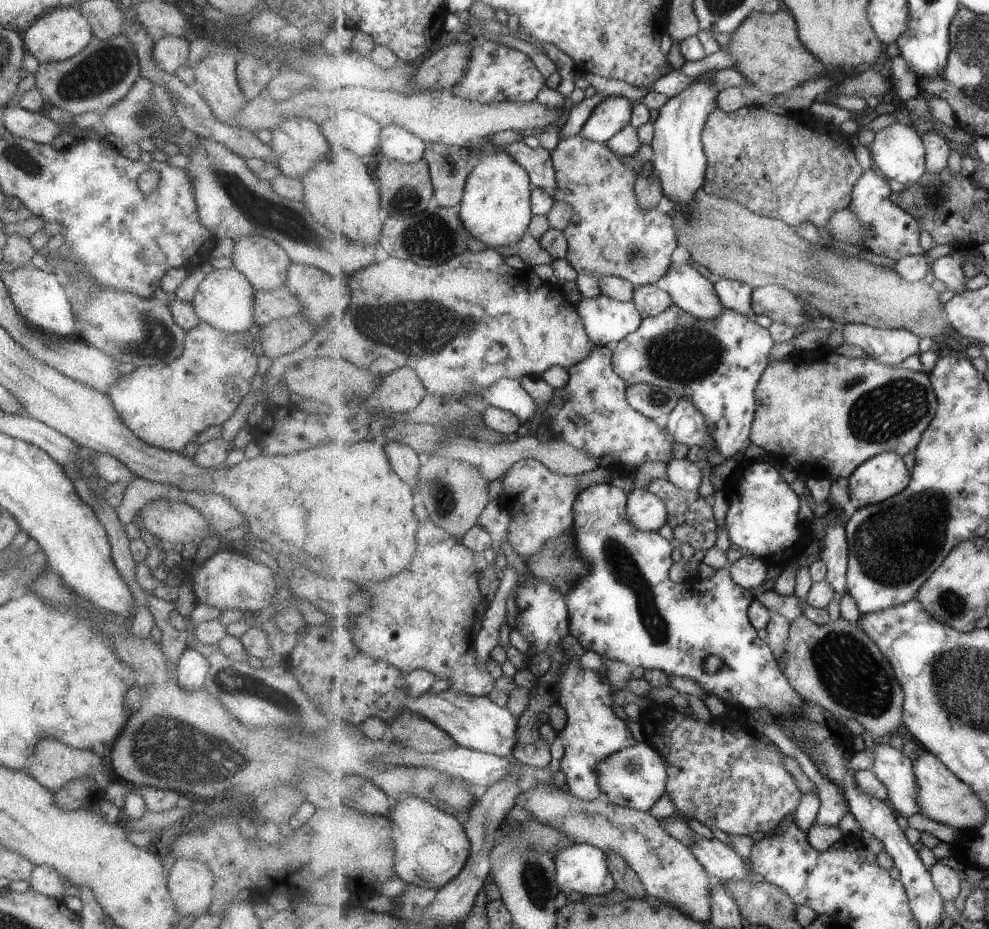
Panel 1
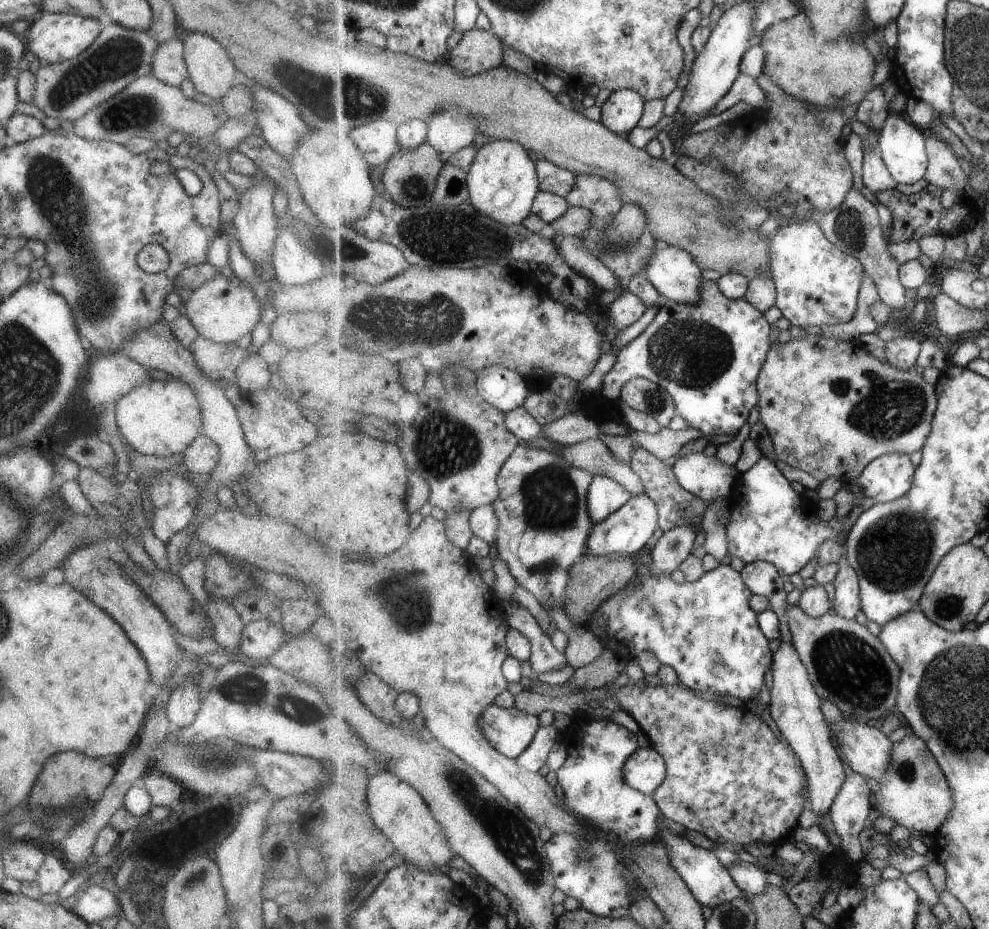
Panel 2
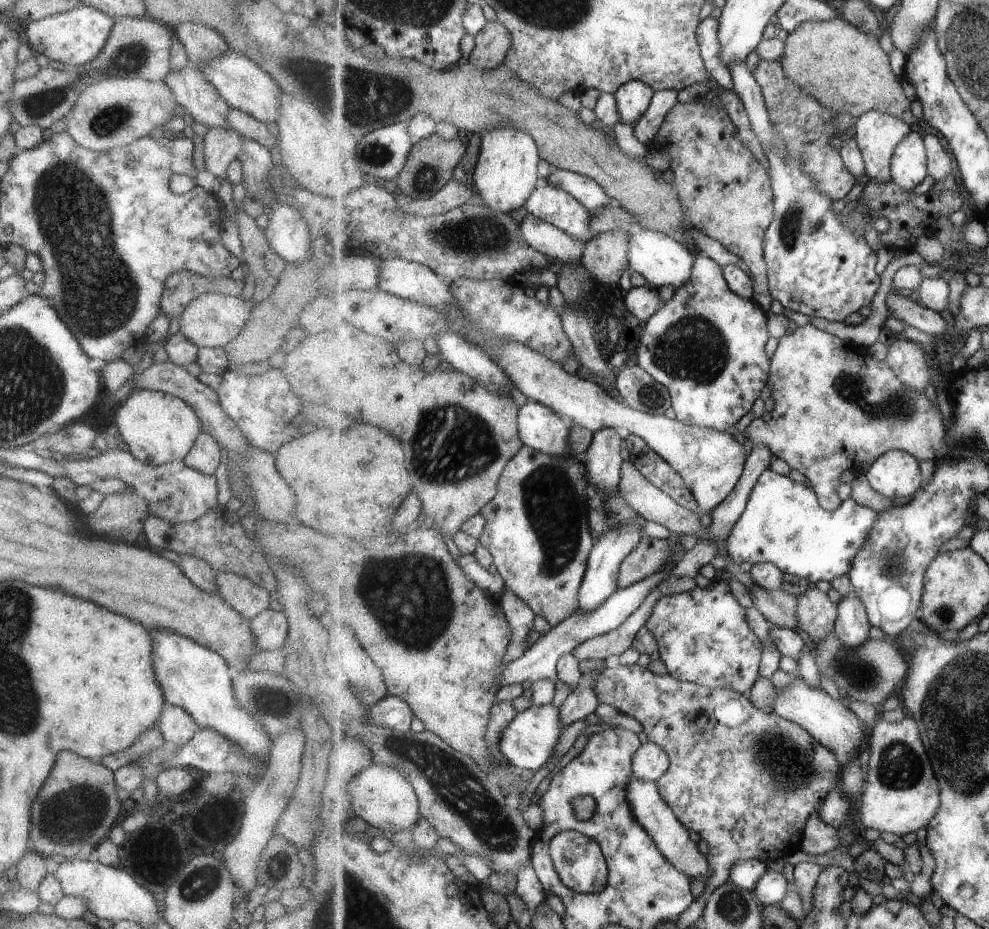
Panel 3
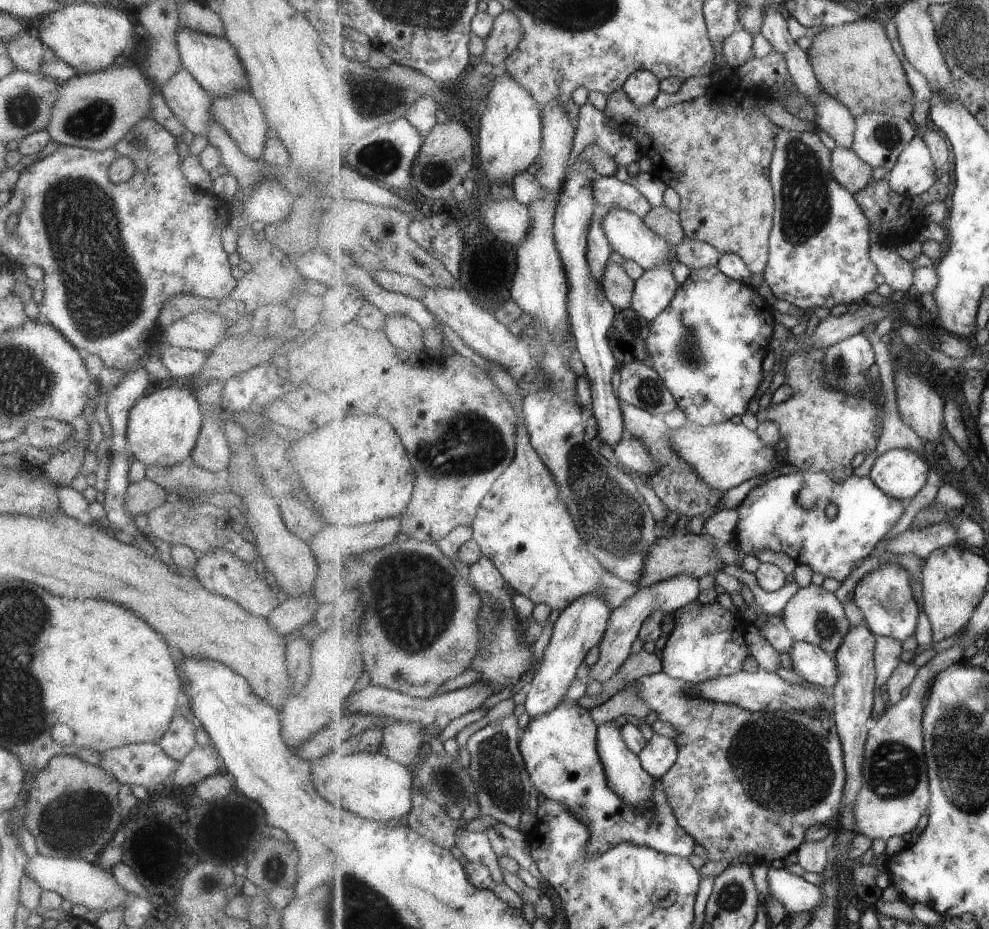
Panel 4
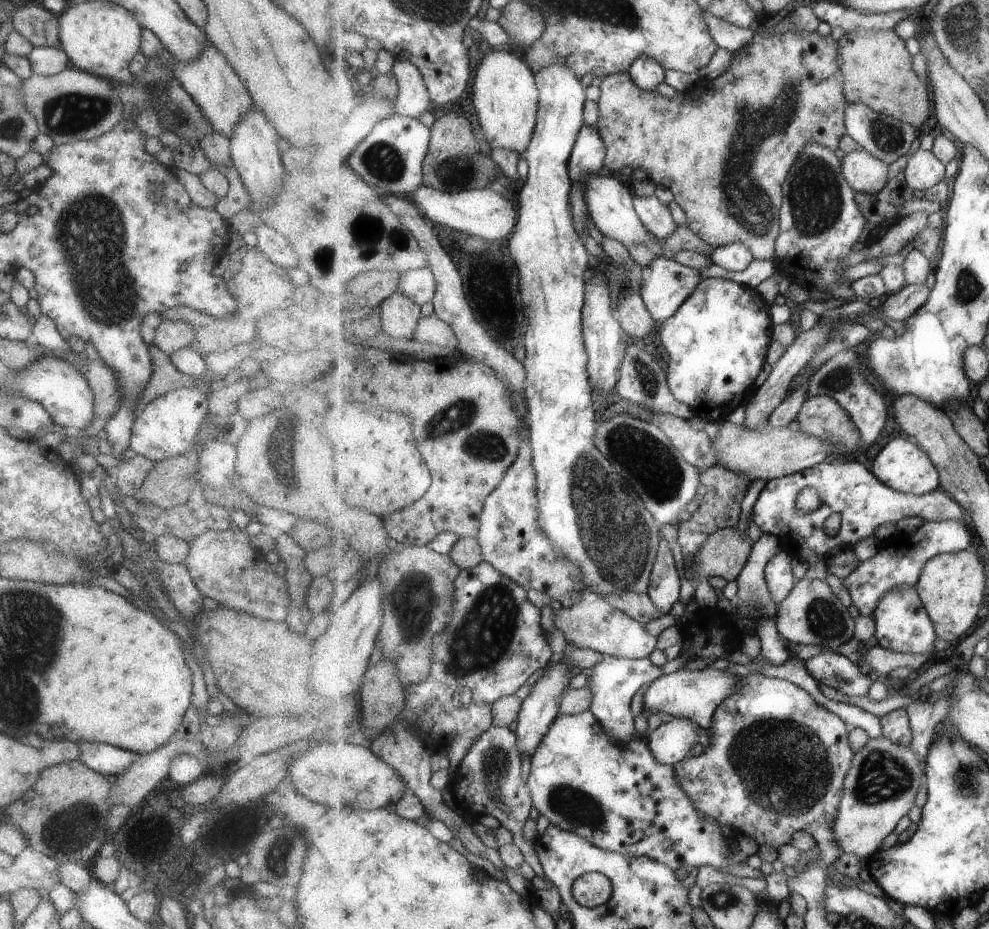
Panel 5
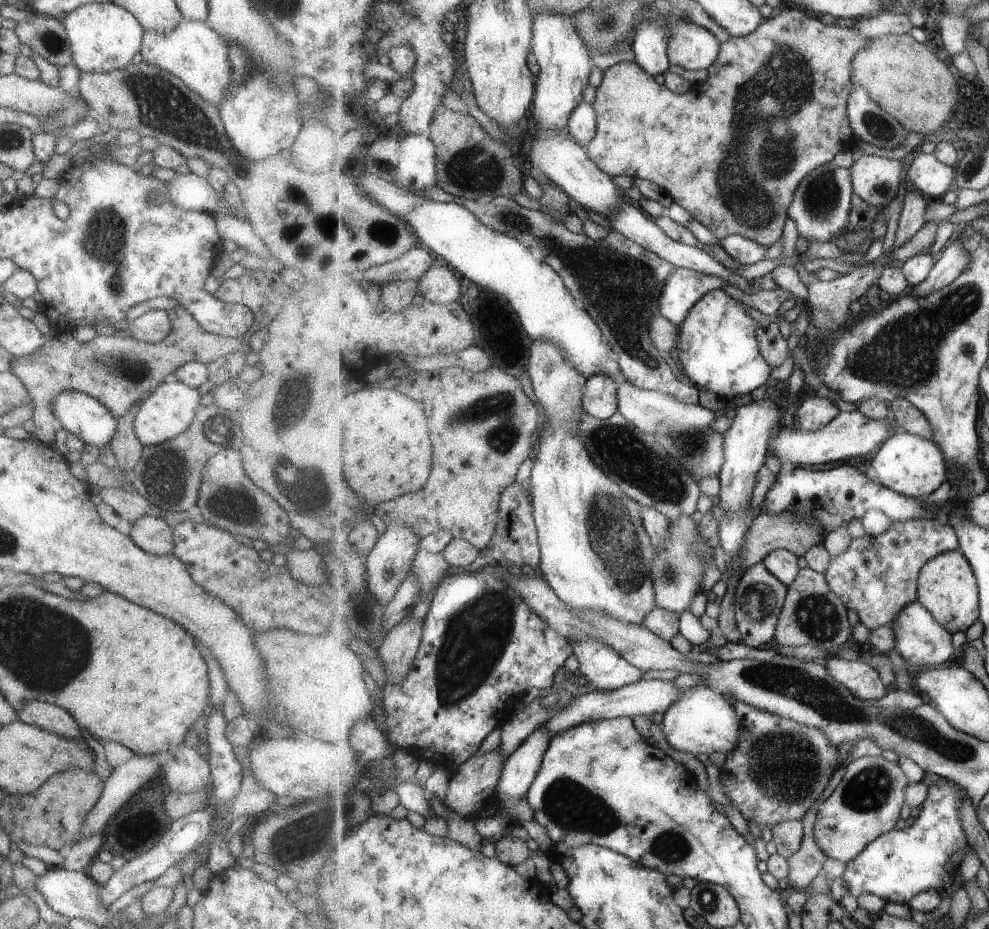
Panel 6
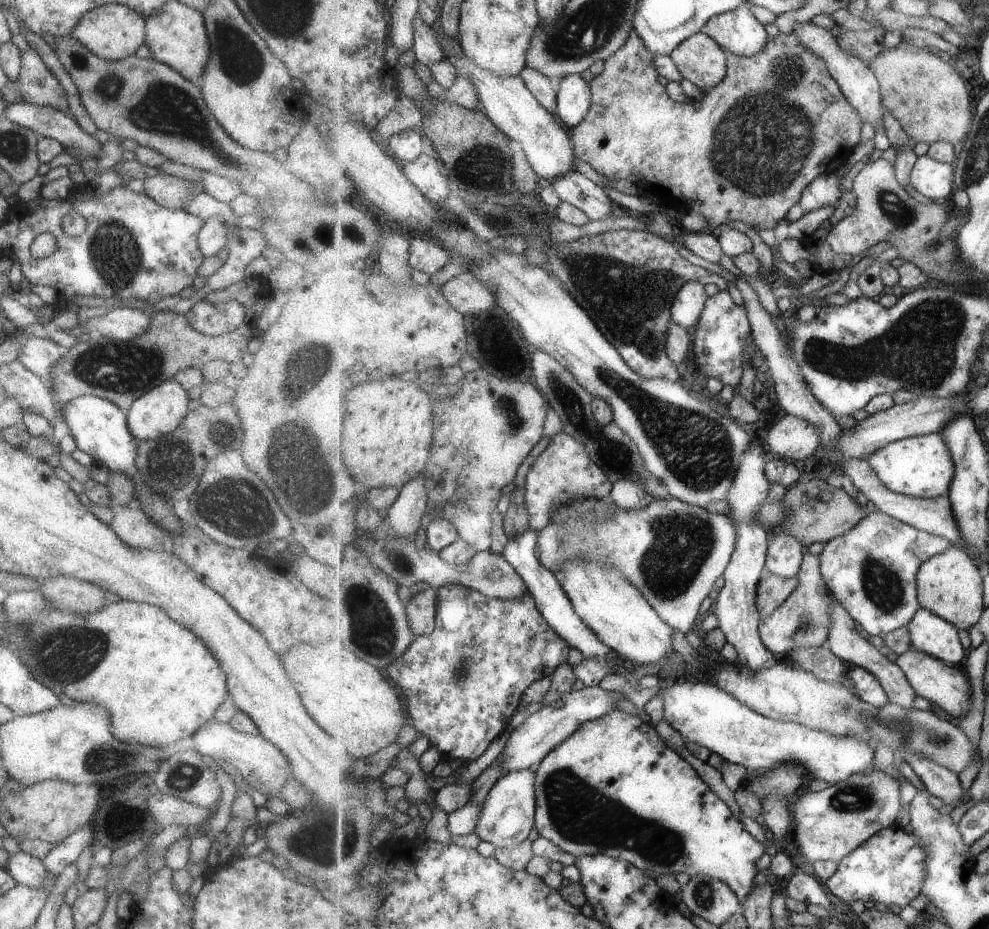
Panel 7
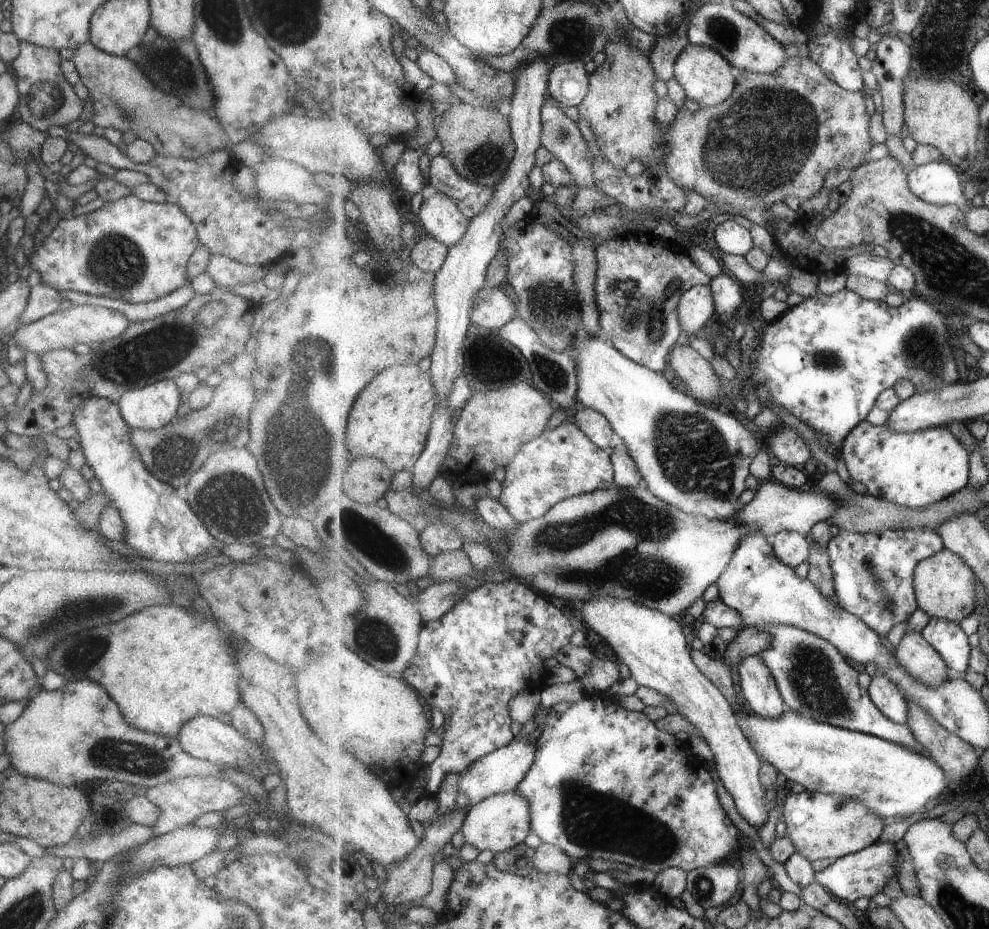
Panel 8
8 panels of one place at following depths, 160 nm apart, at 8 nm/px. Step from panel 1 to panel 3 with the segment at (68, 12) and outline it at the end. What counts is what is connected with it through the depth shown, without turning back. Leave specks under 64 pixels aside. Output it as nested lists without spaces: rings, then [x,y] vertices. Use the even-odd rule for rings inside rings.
[[[87,5],[61,11],[24,23],[25,40],[34,54],[43,54],[65,66],[77,66],[90,61],[102,49],[116,18]]]

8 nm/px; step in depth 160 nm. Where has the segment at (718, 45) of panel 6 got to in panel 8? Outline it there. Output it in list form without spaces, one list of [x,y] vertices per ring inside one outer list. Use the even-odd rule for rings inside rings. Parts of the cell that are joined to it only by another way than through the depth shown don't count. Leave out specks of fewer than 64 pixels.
[[[690,45],[677,58],[674,72],[689,99],[696,101],[700,107],[713,107],[726,102],[734,94],[741,71],[710,46]]]

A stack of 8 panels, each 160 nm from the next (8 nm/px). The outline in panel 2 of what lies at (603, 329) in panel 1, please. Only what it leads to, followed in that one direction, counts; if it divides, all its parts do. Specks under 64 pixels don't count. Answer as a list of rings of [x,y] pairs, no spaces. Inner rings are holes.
[[[626,291],[619,295],[606,309],[607,324],[620,331],[635,324],[647,310],[648,306],[636,294]]]

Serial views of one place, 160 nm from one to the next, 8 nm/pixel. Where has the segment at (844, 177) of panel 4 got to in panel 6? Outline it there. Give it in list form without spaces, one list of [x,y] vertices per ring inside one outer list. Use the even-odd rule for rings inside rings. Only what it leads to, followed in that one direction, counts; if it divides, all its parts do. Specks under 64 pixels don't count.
[[[858,155],[850,168],[854,194],[869,206],[886,210],[897,196],[899,174],[903,174],[902,160],[889,160],[881,156]]]

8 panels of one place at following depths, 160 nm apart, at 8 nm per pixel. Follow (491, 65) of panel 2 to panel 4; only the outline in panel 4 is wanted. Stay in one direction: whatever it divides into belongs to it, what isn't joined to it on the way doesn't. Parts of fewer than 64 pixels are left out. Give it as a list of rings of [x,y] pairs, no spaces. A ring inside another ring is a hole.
[[[503,11],[496,17],[493,34],[485,41],[486,49],[481,56],[481,60],[488,64],[493,64],[498,69],[502,69],[505,60],[517,50],[517,46],[523,42],[523,38],[525,38],[523,22],[519,22],[519,18],[513,12]]]

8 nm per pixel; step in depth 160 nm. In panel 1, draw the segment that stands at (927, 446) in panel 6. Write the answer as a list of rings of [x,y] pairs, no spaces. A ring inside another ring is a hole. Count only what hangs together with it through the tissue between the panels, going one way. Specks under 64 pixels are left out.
[[[885,452],[855,470],[849,478],[851,502],[844,511],[853,515],[861,508],[880,504],[903,493],[911,485],[912,472],[902,457],[897,452]]]

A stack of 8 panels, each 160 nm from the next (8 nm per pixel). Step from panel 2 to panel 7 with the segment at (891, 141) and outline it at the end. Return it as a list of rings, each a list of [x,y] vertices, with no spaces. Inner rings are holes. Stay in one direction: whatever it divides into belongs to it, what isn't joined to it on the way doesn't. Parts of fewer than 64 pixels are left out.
[[[927,154],[918,158],[911,174],[912,187],[931,201],[950,201],[954,181],[955,165],[938,162]]]

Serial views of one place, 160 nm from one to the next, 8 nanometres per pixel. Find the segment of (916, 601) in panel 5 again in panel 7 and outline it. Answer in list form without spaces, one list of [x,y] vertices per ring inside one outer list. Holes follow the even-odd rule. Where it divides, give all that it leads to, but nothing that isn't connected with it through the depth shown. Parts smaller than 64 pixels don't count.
[[[921,608],[918,614],[915,614],[913,621],[909,625],[911,630],[911,647],[917,650],[923,650],[925,654],[931,654],[943,662],[951,666],[961,665],[961,660],[967,656],[965,646],[961,642],[960,631],[953,623],[947,622],[946,619],[940,618],[938,615],[931,613],[929,610]]]

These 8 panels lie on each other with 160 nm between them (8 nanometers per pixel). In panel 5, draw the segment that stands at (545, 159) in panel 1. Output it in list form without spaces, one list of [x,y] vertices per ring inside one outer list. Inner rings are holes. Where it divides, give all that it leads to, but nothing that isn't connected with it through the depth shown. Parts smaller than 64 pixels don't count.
[[[632,190],[635,210],[642,218],[645,226],[662,241],[676,229],[675,220],[667,205],[661,204],[655,195],[642,197]]]

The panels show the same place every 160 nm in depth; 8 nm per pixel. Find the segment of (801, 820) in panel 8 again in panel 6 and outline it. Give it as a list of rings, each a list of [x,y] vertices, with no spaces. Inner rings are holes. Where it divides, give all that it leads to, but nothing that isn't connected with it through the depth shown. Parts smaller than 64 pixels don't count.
[[[865,756],[850,762],[833,793],[816,805],[813,832],[821,850],[830,859],[845,863],[858,858],[871,842],[897,826],[905,806],[905,790],[910,784],[898,762],[889,762],[885,756]]]

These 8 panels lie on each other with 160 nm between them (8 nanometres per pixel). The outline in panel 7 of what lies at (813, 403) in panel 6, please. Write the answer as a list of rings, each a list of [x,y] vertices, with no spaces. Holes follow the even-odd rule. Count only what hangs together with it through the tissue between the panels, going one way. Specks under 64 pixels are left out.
[[[785,415],[765,437],[765,446],[773,454],[798,465],[809,456],[815,456],[820,443],[819,426],[792,415]]]

